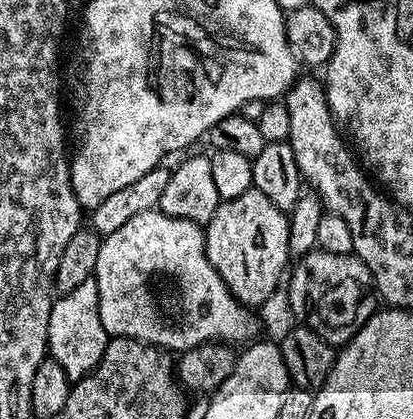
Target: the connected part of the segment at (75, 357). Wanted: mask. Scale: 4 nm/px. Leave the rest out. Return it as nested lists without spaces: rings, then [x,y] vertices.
[[[94,277],[85,279],[73,291],[62,294],[52,304],[49,315],[49,335],[47,348],[50,360],[59,364],[65,371],[67,380],[74,383],[86,377],[101,359],[109,340],[105,327],[101,327],[101,311],[99,310],[99,292]]]

